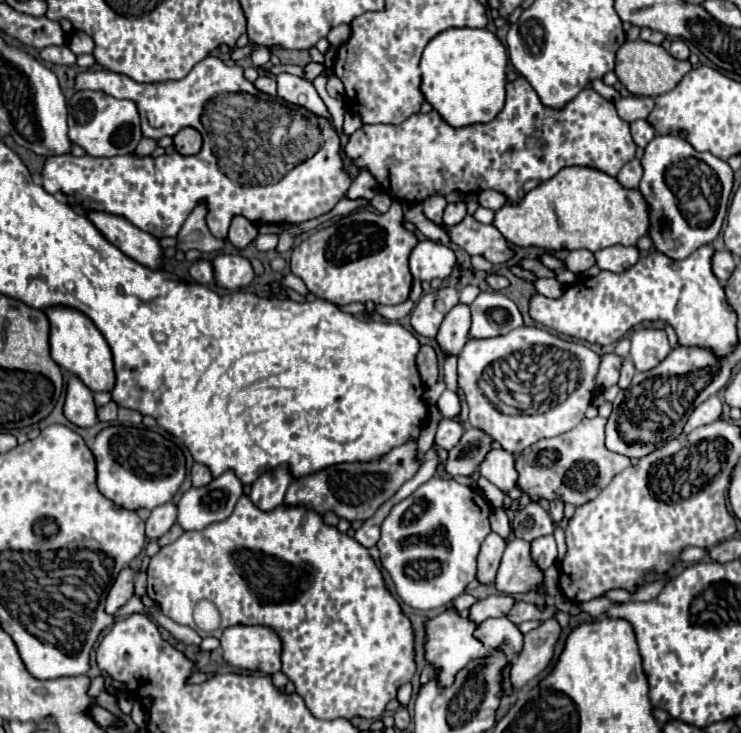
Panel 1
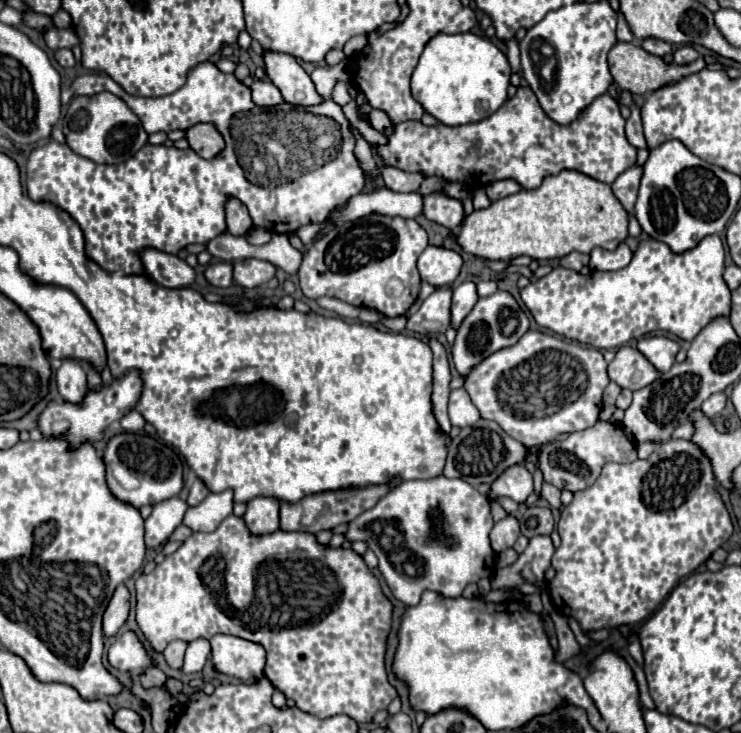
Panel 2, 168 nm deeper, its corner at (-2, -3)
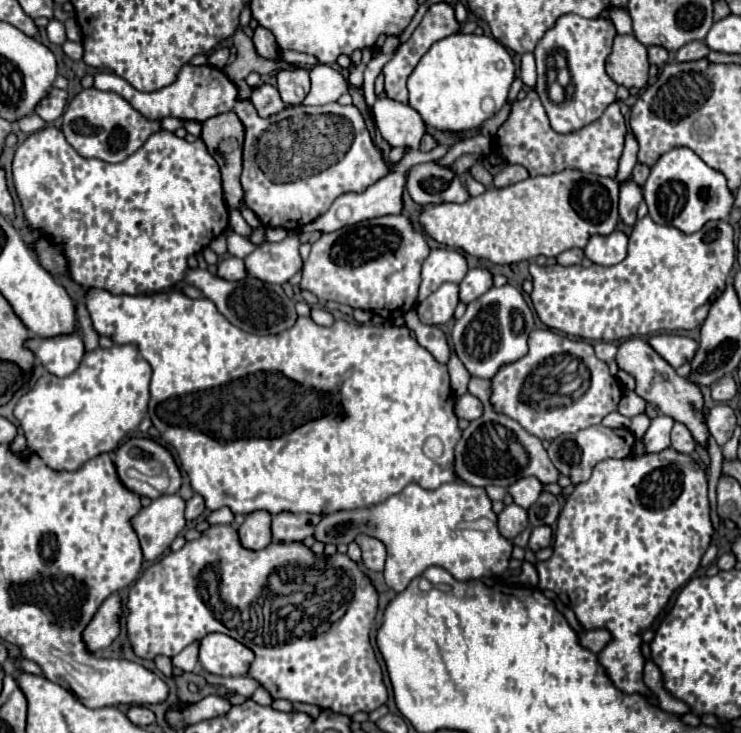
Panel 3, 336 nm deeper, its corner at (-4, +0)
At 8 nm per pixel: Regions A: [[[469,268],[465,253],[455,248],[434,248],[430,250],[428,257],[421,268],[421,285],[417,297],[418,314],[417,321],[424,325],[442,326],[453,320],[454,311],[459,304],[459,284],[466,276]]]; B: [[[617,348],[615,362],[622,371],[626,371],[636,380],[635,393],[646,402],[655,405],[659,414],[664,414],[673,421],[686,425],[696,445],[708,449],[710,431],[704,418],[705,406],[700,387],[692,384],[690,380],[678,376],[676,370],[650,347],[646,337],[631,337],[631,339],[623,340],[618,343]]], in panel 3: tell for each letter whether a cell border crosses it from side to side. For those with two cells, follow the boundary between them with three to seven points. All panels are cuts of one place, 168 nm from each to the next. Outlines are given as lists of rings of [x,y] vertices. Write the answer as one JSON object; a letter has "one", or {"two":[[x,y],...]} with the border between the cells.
{"A":{"two":[[458,284],[450,281],[442,282],[418,303]]},"B":"one"}

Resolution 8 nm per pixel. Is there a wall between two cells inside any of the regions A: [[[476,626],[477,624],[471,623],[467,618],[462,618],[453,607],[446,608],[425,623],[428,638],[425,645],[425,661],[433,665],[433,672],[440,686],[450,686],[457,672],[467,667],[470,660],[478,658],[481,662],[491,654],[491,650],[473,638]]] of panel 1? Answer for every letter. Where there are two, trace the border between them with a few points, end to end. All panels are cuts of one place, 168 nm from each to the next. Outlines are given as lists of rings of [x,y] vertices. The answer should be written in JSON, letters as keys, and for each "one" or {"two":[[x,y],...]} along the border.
{"A":"one"}

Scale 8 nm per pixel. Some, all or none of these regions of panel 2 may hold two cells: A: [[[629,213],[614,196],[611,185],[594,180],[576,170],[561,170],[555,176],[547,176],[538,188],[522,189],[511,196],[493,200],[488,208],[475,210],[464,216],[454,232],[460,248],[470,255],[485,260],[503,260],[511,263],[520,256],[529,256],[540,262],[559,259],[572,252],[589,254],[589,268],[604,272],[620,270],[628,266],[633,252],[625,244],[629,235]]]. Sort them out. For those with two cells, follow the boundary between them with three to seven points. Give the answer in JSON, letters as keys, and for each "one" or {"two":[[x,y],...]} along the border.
{"A":{"two":[[624,242],[622,241],[612,250],[597,246],[589,253]]}}

